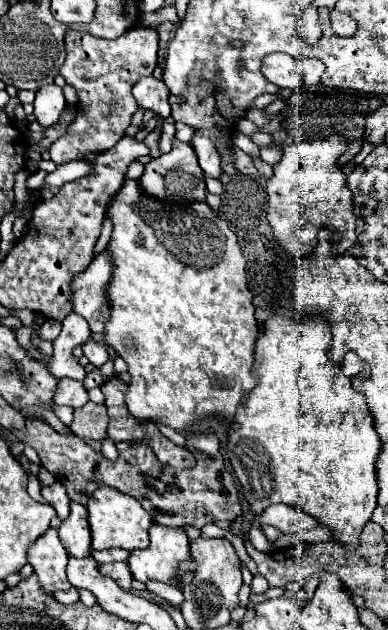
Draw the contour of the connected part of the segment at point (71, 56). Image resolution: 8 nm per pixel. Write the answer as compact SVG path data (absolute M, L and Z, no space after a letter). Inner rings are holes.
M136 26L116 40L68 30L64 44L66 62L60 68L60 74L76 88L80 110L76 120L68 126L68 132L50 146L50 156L56 164L82 160L88 152L104 152L126 134L126 128L132 124L132 116L138 108L132 96L132 86L142 76L150 76L156 68L158 30L154 26Z

